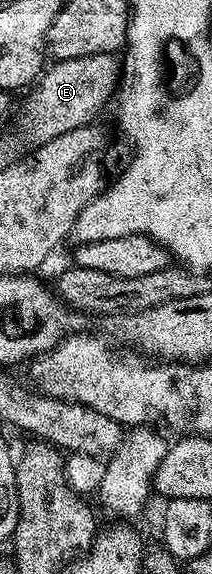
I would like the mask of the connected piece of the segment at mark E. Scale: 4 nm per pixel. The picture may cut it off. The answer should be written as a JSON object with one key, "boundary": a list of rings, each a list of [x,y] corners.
{"boundary":[[[111,52],[48,65],[23,102],[23,126],[32,143],[48,142],[59,134],[92,125],[99,109],[116,93],[120,77],[120,63]]]}

